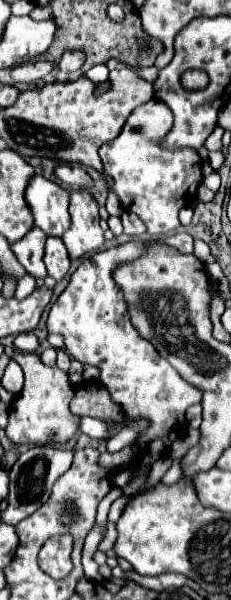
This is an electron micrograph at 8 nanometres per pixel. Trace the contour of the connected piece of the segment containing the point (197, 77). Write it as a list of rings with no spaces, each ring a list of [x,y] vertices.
[[[187,70],[181,76],[181,86],[185,90],[200,90],[204,89],[208,84],[208,76],[203,70]]]

